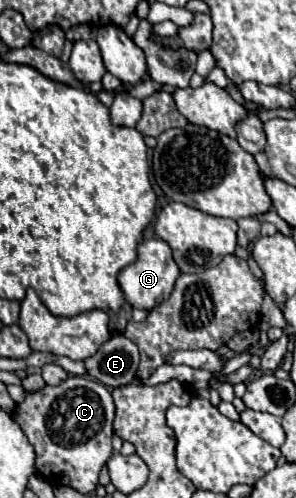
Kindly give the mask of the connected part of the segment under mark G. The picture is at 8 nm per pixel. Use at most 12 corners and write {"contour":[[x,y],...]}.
{"contour":[[159,237],[139,243],[119,285],[149,311],[171,295],[181,271]]}

